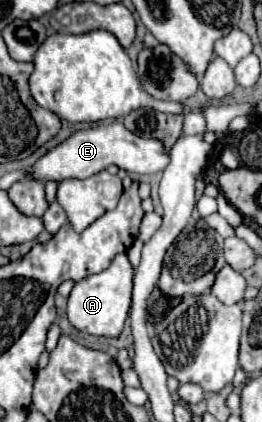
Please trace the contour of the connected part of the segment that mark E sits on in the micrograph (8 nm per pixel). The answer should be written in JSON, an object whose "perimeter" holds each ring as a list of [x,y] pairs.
{"perimeter":[[[122,121],[102,123],[88,129],[80,129],[72,133],[66,141],[52,147],[46,155],[42,155],[28,171],[28,179],[34,181],[66,181],[66,179],[86,179],[110,165],[118,165],[120,169],[128,173],[158,173],[166,169],[168,153],[164,151],[164,145],[154,139],[142,139],[134,133],[130,133]]]}

